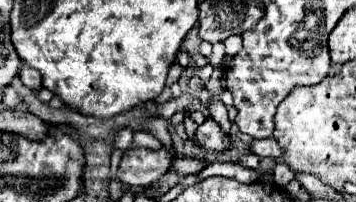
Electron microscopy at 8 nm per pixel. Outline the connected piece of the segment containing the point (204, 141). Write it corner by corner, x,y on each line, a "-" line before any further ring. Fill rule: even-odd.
205,119
205,123
197,127
197,143
207,151
225,151
229,147
229,135
225,135
213,119

